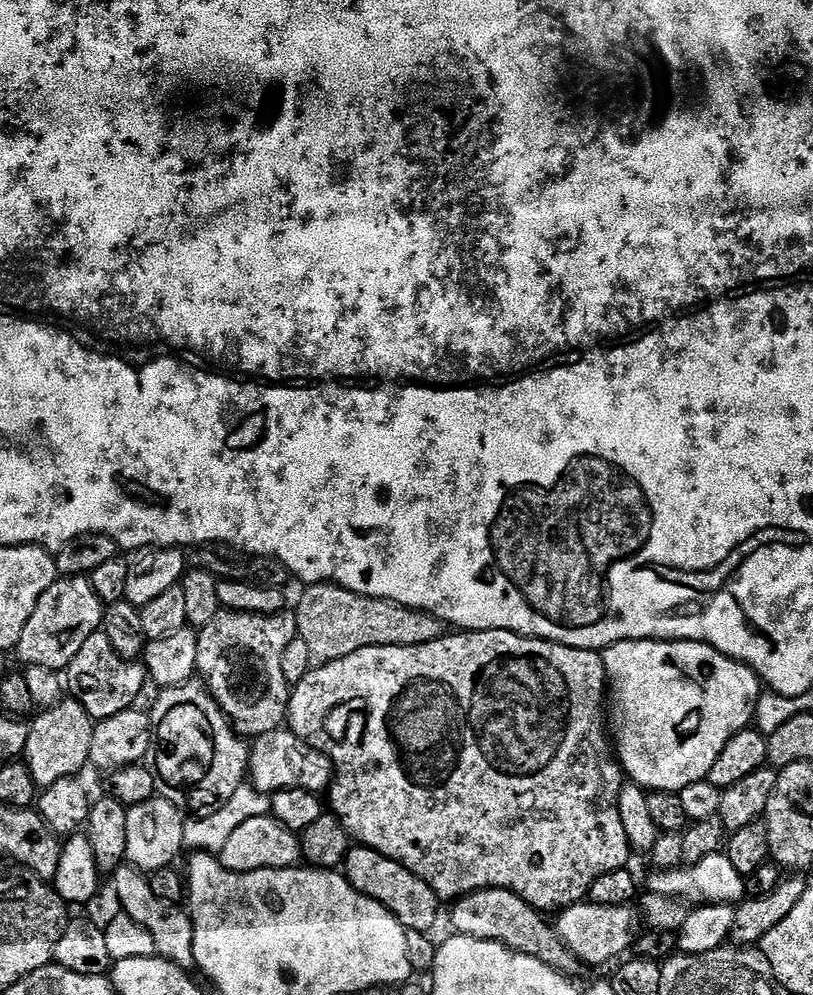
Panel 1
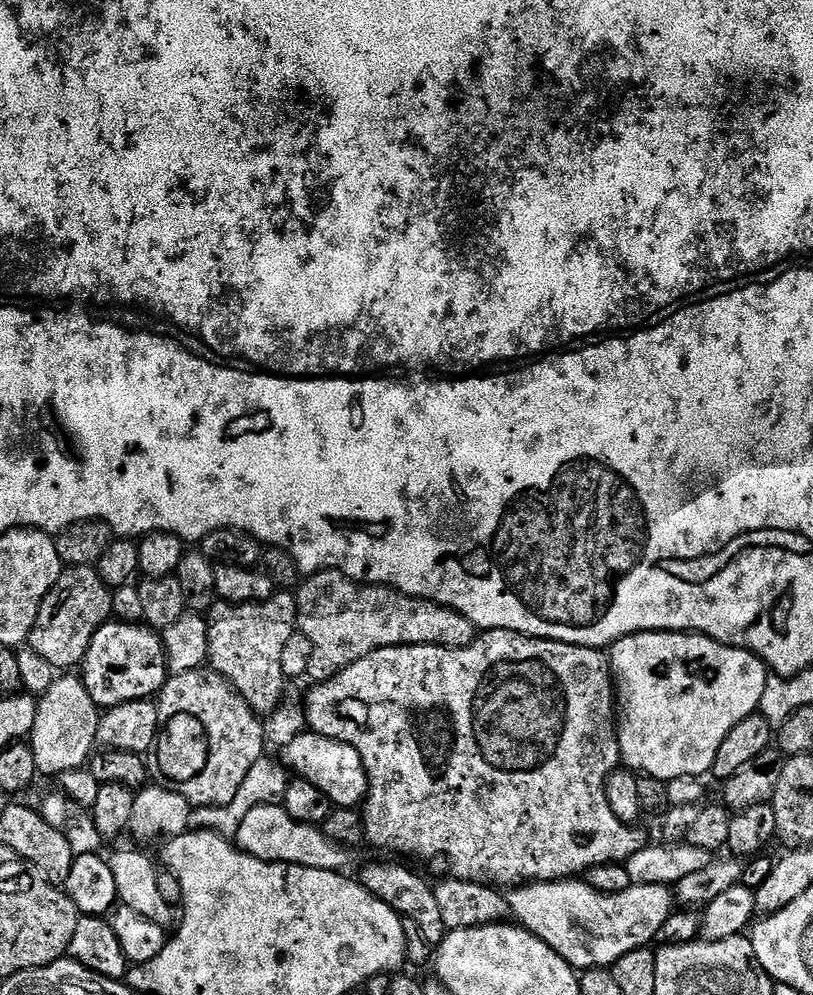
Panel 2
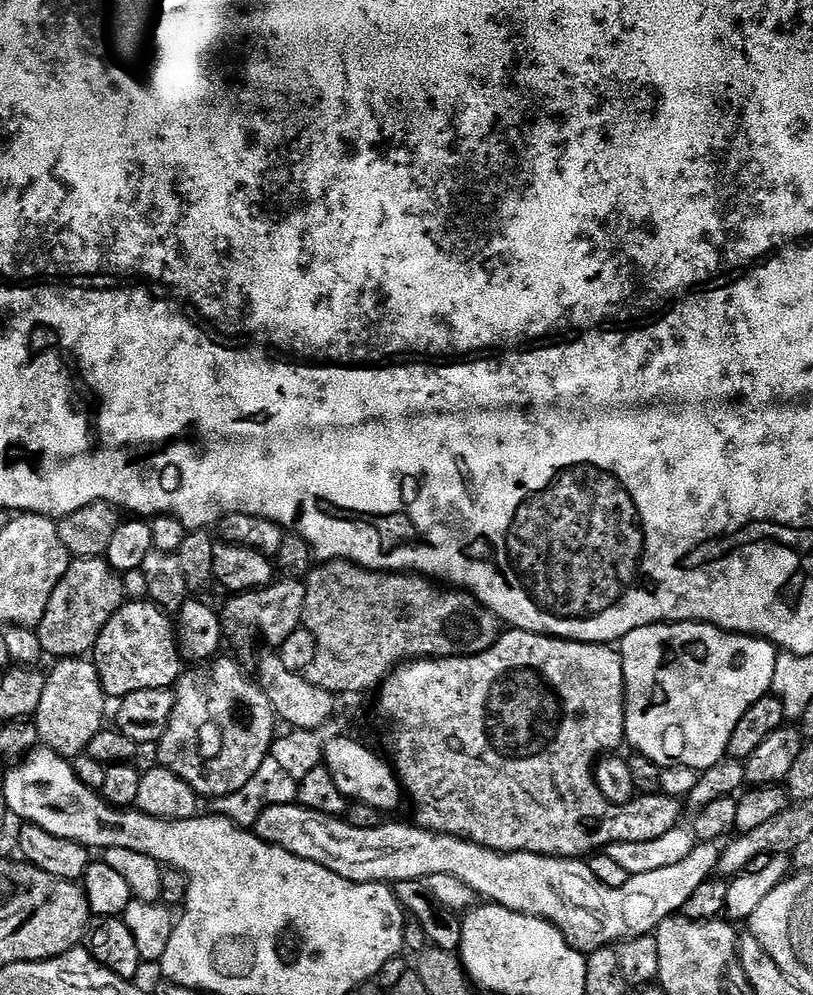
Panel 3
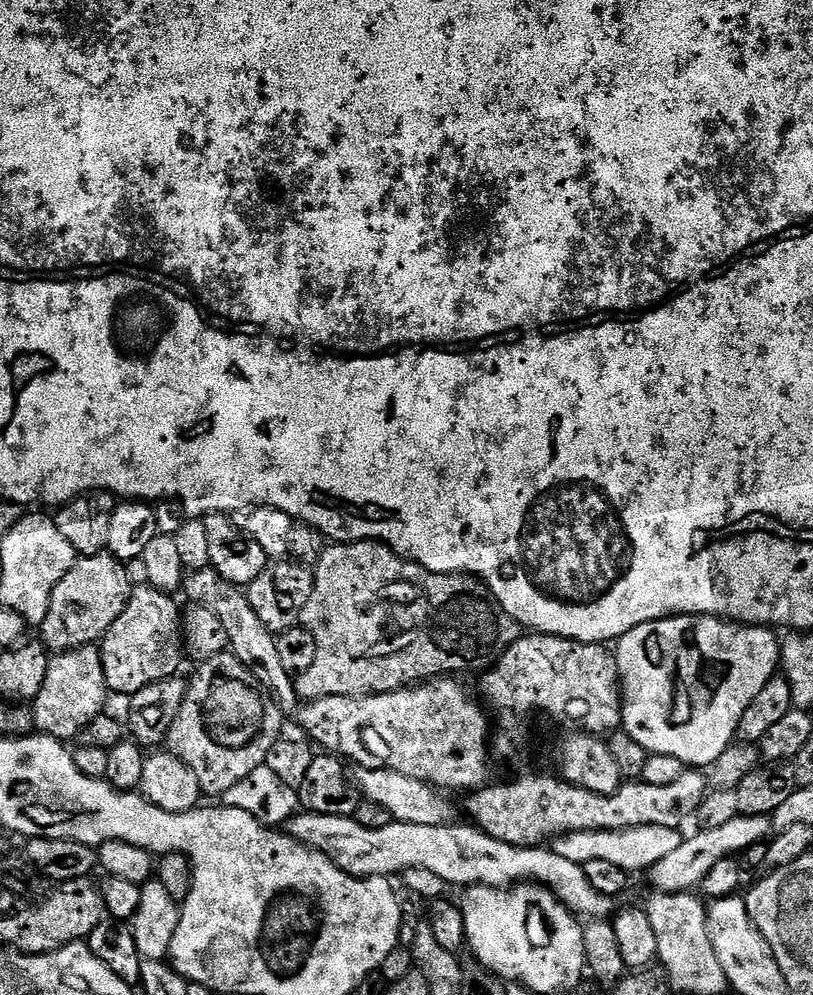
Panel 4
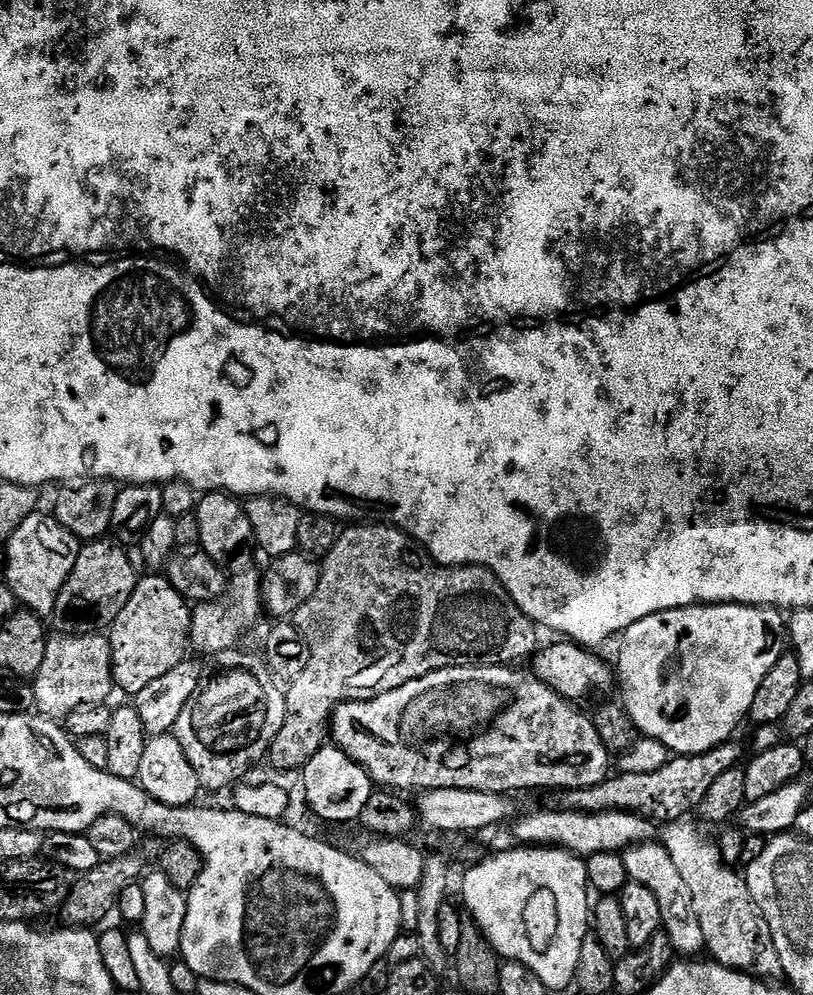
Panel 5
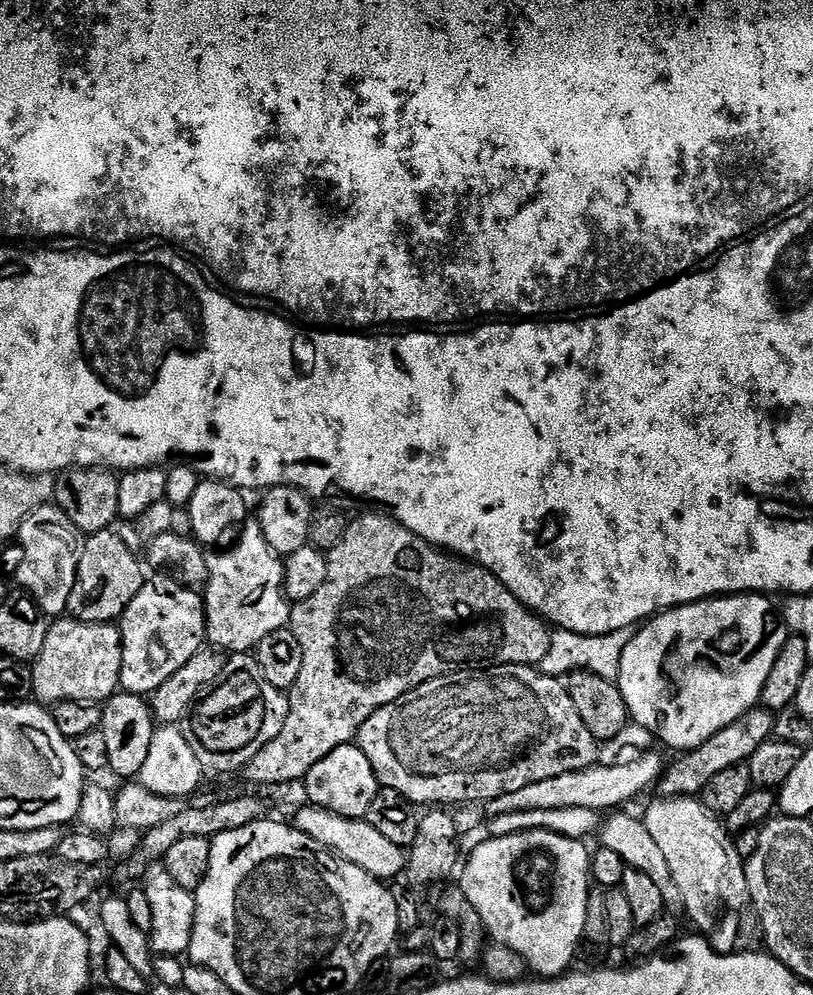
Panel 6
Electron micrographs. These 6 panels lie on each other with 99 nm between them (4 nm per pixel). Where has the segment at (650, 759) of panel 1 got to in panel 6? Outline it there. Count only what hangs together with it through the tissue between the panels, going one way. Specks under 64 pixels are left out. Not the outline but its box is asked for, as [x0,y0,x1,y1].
[618,594,790,750]

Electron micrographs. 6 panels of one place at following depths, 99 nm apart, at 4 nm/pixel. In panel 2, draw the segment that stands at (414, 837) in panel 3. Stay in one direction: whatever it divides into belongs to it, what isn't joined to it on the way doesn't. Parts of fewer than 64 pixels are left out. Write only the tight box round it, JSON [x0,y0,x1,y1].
[234,803,674,970]

